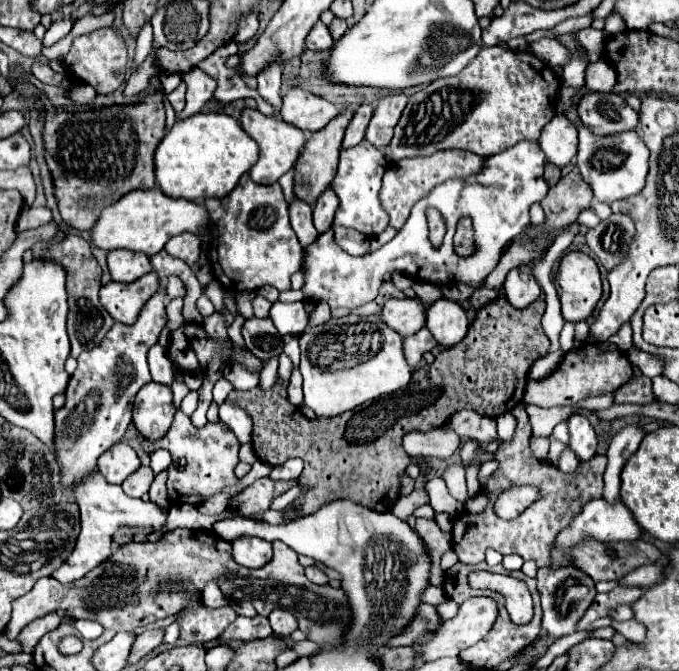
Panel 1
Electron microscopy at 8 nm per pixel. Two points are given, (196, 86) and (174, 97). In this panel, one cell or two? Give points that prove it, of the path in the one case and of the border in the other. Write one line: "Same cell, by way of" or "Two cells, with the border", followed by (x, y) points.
Two cells, with the border (176, 113), (182, 112), (183, 108), (185, 108), (185, 104), (187, 104), (187, 84), (185, 84), (185, 82), (183, 82), (182, 80)

